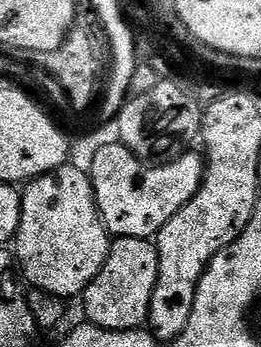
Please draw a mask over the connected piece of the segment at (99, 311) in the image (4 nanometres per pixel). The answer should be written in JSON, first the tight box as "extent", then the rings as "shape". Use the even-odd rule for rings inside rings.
{"extent":[81,238,159,330],"shape":[[[115,238],[93,284],[81,296],[87,322],[102,330],[137,330],[147,322],[153,288],[159,275],[159,247],[146,238]]]}

